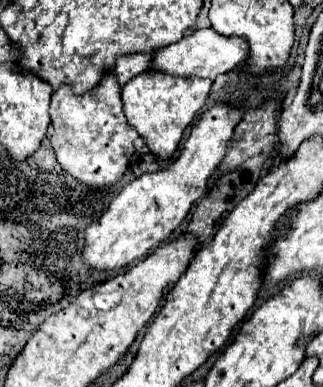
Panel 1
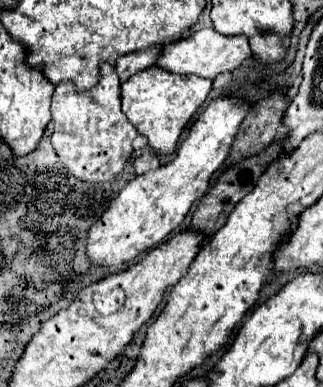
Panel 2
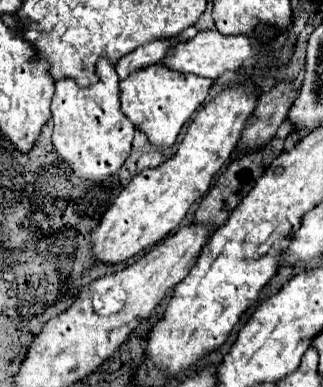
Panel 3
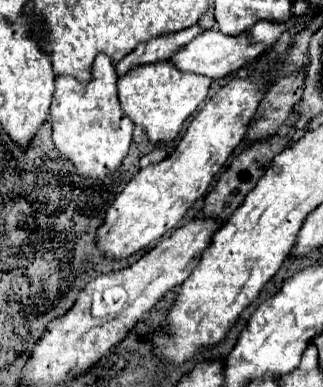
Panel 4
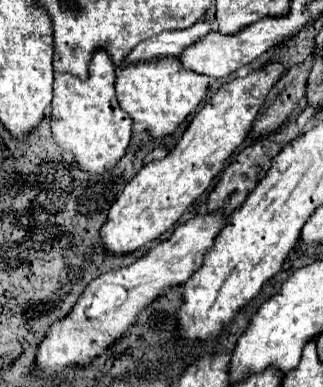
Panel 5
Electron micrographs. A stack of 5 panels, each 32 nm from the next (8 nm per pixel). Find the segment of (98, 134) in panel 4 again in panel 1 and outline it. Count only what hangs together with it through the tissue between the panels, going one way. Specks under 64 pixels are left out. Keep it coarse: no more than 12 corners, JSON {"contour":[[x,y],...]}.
{"contour":[[110,68],[80,96],[52,94],[58,162],[88,186],[114,184],[136,152]]}

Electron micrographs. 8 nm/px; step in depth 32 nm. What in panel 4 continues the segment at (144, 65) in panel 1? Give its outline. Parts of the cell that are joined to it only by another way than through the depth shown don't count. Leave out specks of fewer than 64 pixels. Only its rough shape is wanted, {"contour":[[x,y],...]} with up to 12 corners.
{"contour":[[202,28],[156,36],[138,44],[118,62],[118,74],[130,68],[172,58],[192,42]]}

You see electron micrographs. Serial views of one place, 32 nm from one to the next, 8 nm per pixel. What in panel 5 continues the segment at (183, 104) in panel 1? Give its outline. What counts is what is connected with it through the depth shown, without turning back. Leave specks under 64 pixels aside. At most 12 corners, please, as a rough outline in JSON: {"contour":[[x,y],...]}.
{"contour":[[174,56],[116,68],[116,96],[154,138],[174,134],[208,76]]}

